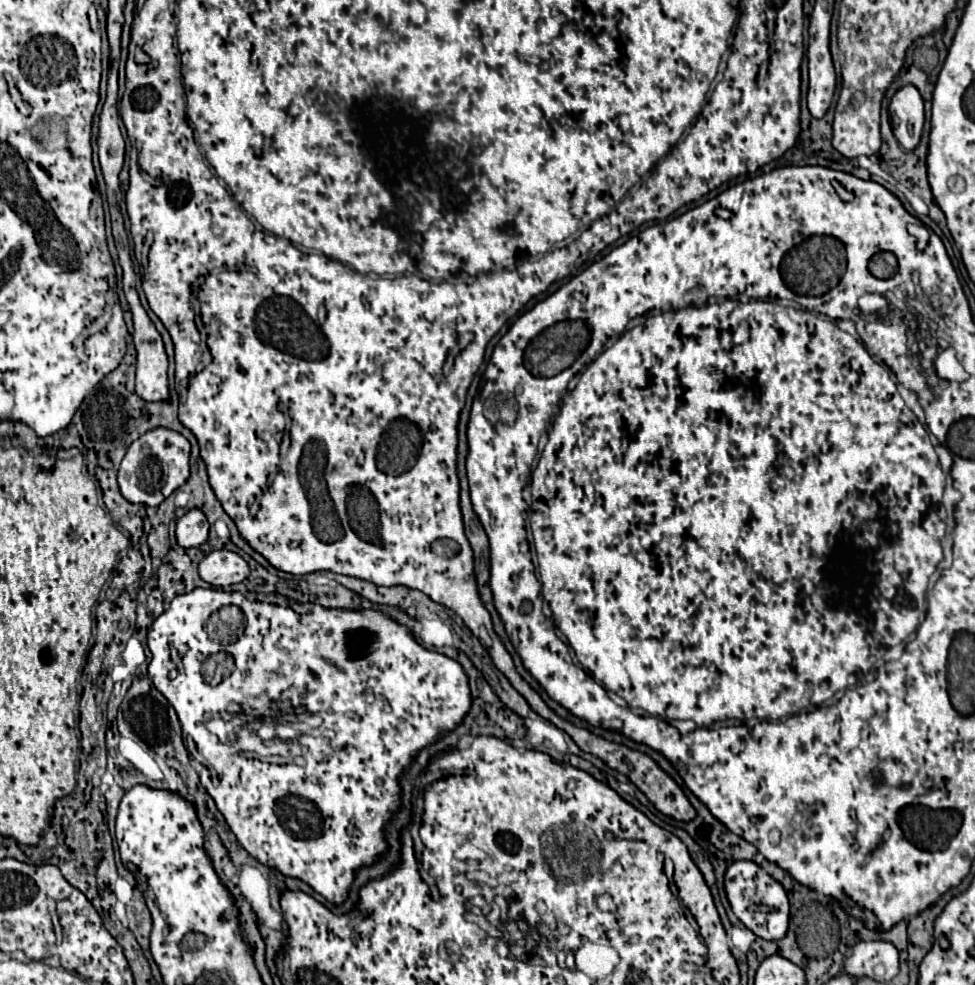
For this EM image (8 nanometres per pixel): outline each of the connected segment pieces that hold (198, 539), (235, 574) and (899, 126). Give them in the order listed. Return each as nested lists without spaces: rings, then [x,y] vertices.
[[[188,510],[176,522],[176,540],[182,548],[196,548],[208,540],[208,520],[200,510]]]
[[[216,550],[204,556],[200,562],[200,578],[216,588],[226,588],[232,584],[240,584],[250,574],[248,564],[234,552]]]
[[[912,84],[902,86],[892,96],[888,114],[896,140],[902,144],[902,148],[914,150],[924,128],[924,102],[918,88]]]

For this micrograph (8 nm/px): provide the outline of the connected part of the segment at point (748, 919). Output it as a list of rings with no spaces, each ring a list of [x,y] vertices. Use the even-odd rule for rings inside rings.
[[[748,860],[732,862],[724,874],[724,890],[732,906],[732,912],[756,936],[764,940],[780,940],[786,934],[788,918],[790,918],[788,896],[784,888],[772,876],[768,876],[758,864]]]

